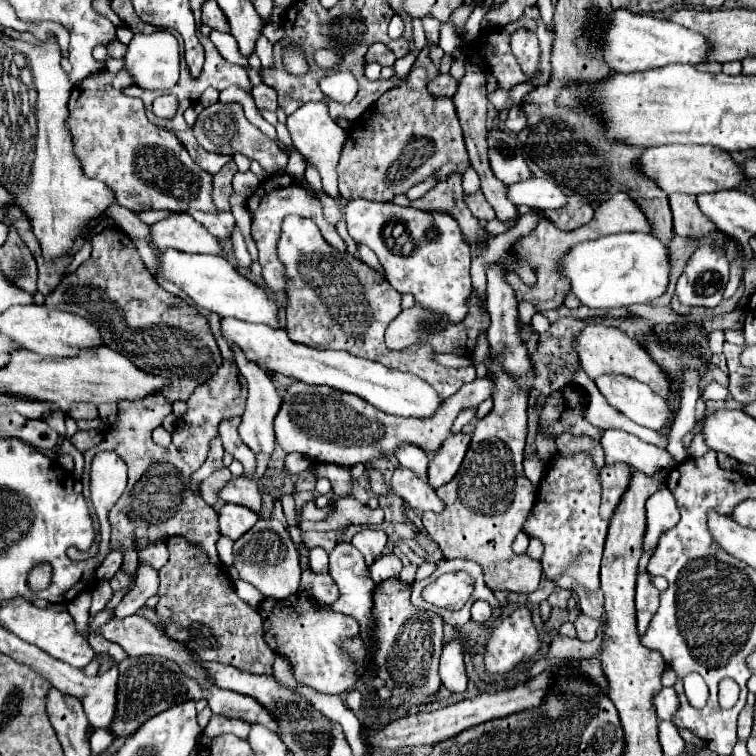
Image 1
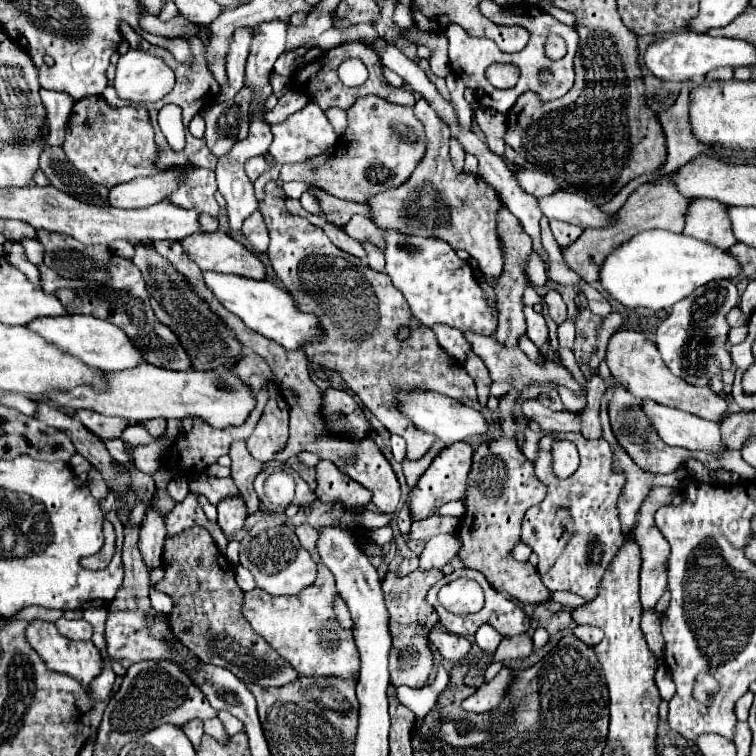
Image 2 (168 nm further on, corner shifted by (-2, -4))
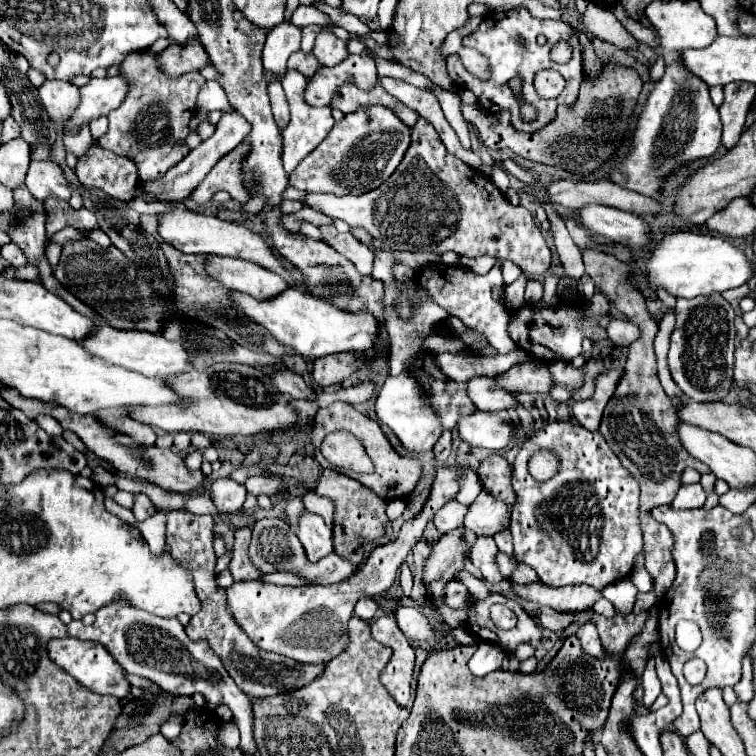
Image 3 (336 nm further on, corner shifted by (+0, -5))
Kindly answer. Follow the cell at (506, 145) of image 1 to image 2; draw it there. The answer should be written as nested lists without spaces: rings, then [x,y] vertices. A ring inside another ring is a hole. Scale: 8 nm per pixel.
[[[518,168],[518,170],[514,170],[514,178],[522,186],[522,190],[526,190],[528,194],[532,194],[536,198],[548,196],[560,188],[556,184],[556,180],[546,172],[534,172],[534,170]]]

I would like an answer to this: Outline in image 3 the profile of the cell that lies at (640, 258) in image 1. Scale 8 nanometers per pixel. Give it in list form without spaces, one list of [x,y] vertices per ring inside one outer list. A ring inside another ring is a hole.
[[[678,231],[674,235],[666,235],[662,241],[654,245],[646,261],[648,267],[648,281],[652,287],[664,287],[676,297],[698,297],[708,293],[722,293],[734,287],[748,283],[754,277],[752,261],[734,247],[728,239],[710,233],[692,233],[692,231]]]

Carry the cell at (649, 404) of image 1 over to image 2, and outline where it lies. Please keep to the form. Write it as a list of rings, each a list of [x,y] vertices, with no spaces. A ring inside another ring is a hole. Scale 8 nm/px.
[[[642,400],[642,412],[650,418],[656,434],[668,446],[706,450],[712,454],[724,450],[716,422],[686,414],[684,410],[670,410],[670,406],[658,406],[658,402],[646,400]]]

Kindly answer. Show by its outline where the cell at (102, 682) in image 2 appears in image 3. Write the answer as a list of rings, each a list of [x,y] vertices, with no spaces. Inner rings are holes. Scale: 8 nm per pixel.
[[[118,599],[116,603],[100,607],[92,625],[70,621],[66,627],[68,635],[74,639],[92,639],[102,643],[126,671],[154,681],[170,695],[194,695],[198,691],[206,697],[210,709],[216,709],[216,705],[220,703],[228,705],[242,733],[240,749],[248,753],[256,751],[256,743],[252,737],[252,699],[236,687],[236,683],[220,663],[220,657],[208,647],[208,643],[188,639],[178,619],[162,619],[148,611],[136,609],[130,603],[124,603],[124,599]]]

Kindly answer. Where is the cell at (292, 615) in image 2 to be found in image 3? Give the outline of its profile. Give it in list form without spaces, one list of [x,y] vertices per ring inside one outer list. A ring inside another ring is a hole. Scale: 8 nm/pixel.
[[[438,467],[436,481],[430,493],[428,503],[424,505],[422,513],[406,521],[402,525],[402,533],[396,541],[380,545],[372,549],[372,555],[360,565],[358,573],[350,579],[326,585],[326,587],[291,587],[279,586],[266,581],[238,581],[226,589],[228,607],[242,627],[242,631],[252,639],[252,643],[264,651],[272,651],[300,663],[322,663],[330,661],[340,655],[348,641],[348,621],[354,613],[354,605],[362,597],[374,597],[388,591],[398,575],[400,565],[404,563],[406,555],[422,535],[428,519],[450,499],[456,497],[458,491],[458,471],[456,467]]]

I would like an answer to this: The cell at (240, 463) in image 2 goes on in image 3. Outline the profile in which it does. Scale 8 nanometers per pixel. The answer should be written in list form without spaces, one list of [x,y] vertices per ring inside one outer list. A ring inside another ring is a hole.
[[[236,529],[236,543],[234,543],[234,553],[232,561],[228,565],[232,579],[234,581],[252,581],[260,579],[262,571],[250,561],[248,557],[248,545],[250,545],[250,529]]]

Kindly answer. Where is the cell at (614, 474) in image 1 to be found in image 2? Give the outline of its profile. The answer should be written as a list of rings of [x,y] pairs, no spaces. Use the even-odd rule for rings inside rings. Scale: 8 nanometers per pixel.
[[[602,400],[602,406],[600,406],[600,420],[602,420],[604,438],[612,444],[612,450],[614,450],[614,470],[622,470],[622,474],[626,474],[626,486],[622,488],[622,494],[618,498],[618,518],[622,522],[622,532],[628,534],[636,524],[636,514],[638,514],[642,502],[646,500],[646,494],[650,492],[650,488],[652,486],[680,488],[682,480],[686,478],[686,472],[682,472],[682,474],[672,472],[668,476],[662,476],[662,474],[650,474],[650,472],[642,470],[622,450],[622,446],[618,446],[618,440],[614,438],[614,432],[612,432],[612,426],[608,420],[606,400]]]

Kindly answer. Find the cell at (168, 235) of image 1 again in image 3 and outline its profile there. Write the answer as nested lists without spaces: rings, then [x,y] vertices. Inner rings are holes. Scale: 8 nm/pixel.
[[[210,255],[206,261],[206,271],[214,279],[220,279],[226,289],[248,293],[254,299],[272,299],[288,287],[280,275],[274,275],[272,271],[244,259]]]

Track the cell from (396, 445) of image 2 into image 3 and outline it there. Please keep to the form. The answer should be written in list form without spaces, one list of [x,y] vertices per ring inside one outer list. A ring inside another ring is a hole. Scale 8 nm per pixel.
[[[402,371],[396,377],[390,375],[384,381],[376,397],[376,415],[380,423],[388,425],[398,435],[406,451],[412,455],[430,451],[444,431],[440,419],[436,419],[436,413],[428,407],[428,403],[424,403],[424,391],[420,391],[420,383],[416,383],[416,377],[410,371]]]

